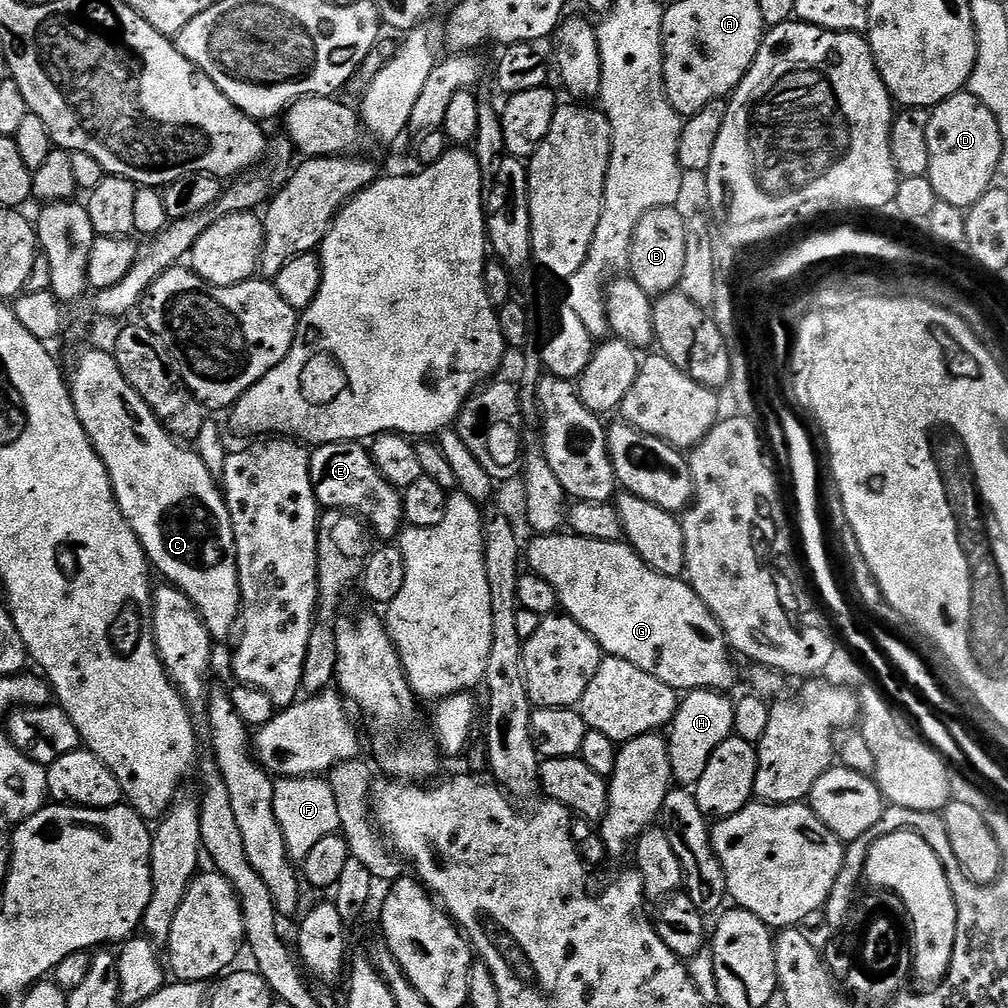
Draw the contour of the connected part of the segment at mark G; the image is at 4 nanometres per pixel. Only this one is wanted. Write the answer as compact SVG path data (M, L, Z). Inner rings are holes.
M571 534L533 535L531 539L532 541L526 544L527 567L531 571L538 573L542 578L546 578L546 582L550 582L550 586L554 586L559 607L563 609L571 620L578 622L578 626L582 626L582 630L586 630L586 634L590 634L590 638L594 638L594 642L598 642L601 653L617 656L626 662L634 662L634 666L638 666L638 670L646 670L646 674L654 674L654 678L666 682L666 686L675 688L681 693L692 692L695 688L732 690L728 688L735 686L736 664L732 661L734 656L730 651L728 639L724 637L722 626L716 621L714 614L710 614L706 602L702 602L702 598L698 598L696 591L688 585L687 579L658 574L658 570L654 570L649 566L632 547L624 542L598 542L597 540Z

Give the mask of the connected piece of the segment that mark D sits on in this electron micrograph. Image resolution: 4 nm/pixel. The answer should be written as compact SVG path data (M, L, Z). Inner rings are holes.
M956 92L928 114L926 150L930 154L927 178L939 203L952 210L967 210L993 187L1000 167L1001 142L996 119L974 94Z

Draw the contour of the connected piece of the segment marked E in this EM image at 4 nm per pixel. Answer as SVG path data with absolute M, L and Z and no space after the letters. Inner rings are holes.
M343 440L319 445L308 461L316 503L321 509L340 509L352 513L367 524L373 533L392 538L404 524L401 489L394 487L376 468L369 449L363 443Z

